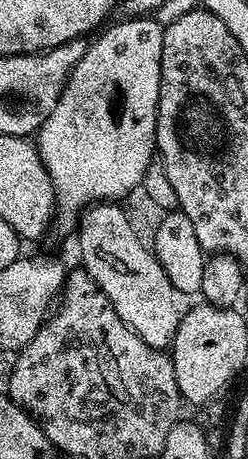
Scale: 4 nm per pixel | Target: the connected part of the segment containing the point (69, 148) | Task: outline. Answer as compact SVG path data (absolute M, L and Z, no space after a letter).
M126 17L120 22L109 24L100 34L95 43L91 42L87 46L84 57L74 69L64 89L60 93L60 101L56 101L56 109L48 113L48 117L43 121L41 127L36 132L36 146L38 156L42 158L44 169L54 186L54 205L56 208L56 227L62 231L73 232L80 219L80 213L87 207L101 203L103 201L122 201L129 191L138 191L142 185L142 178L149 167L149 163L156 158L156 125L158 124L158 98L160 97L160 57L162 56L163 45L163 24L152 17Z

